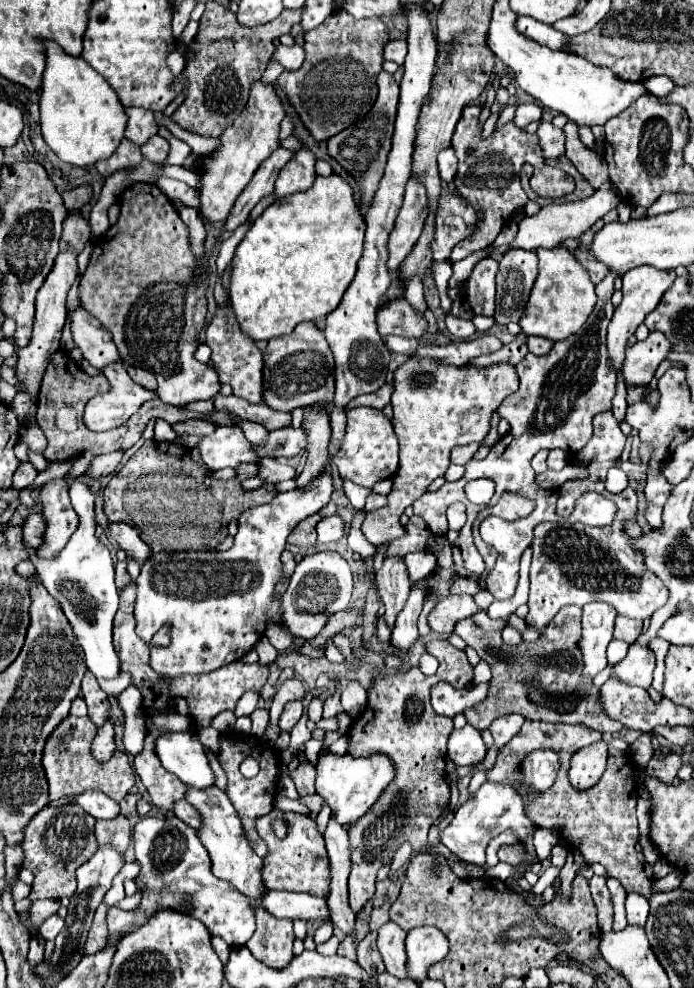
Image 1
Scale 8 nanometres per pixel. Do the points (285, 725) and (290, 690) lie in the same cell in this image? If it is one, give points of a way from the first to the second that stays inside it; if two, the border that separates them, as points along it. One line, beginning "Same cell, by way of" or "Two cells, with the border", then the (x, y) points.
Two cells, with the border (278, 726), (279, 718), (281, 718), (283, 708), (285, 708), (285, 704), (287, 704), (287, 702), (295, 700), (300, 700), (304, 702)

